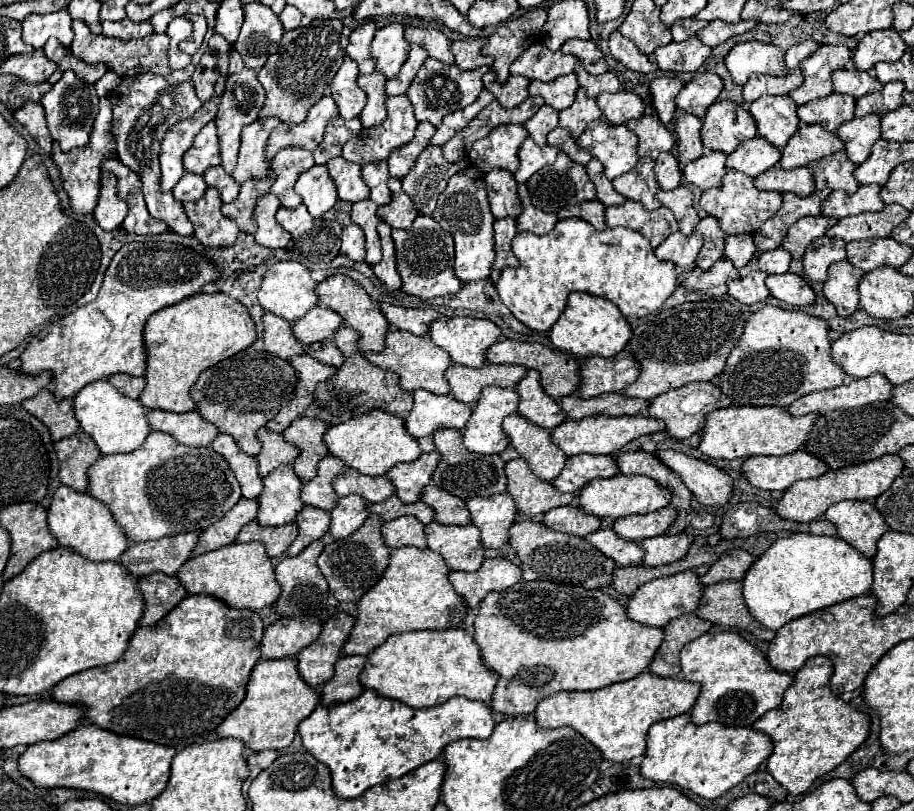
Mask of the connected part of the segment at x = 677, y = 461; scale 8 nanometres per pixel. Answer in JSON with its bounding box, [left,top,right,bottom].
[657,451,733,507]

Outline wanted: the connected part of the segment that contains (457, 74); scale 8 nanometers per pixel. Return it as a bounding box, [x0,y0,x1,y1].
[407,57,489,127]

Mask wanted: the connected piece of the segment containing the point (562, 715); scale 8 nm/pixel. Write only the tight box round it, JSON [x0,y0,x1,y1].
[535,671,701,761]

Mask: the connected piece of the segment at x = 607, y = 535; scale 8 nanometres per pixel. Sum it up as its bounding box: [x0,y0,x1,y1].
[585,529,645,567]

